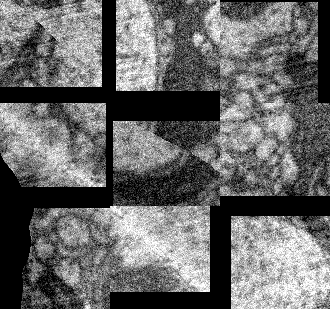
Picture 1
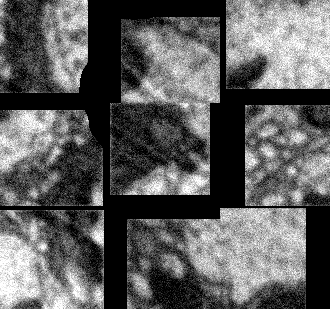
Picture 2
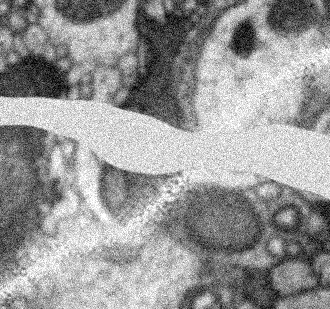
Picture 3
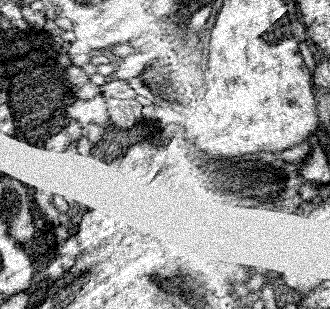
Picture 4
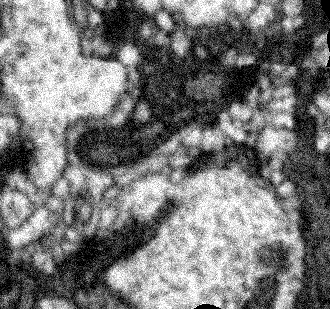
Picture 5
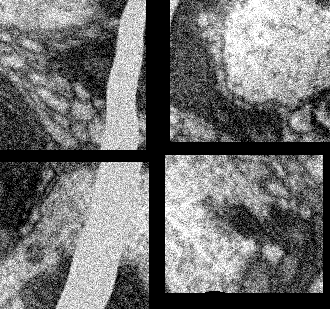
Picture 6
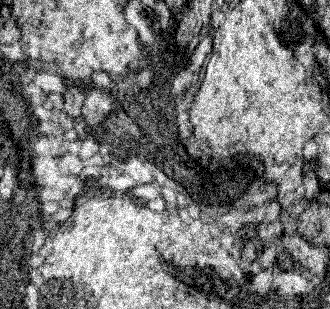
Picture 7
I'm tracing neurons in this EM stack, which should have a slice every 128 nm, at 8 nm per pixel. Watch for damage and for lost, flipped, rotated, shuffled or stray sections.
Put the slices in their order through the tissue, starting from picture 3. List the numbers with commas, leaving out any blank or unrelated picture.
3, 4, 1, 6, 2, 7, 5

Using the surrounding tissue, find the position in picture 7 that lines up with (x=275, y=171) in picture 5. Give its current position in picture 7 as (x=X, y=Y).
(x=54, y=214)

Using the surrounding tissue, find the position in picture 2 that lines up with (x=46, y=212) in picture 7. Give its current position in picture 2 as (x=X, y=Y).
(x=11, y=77)

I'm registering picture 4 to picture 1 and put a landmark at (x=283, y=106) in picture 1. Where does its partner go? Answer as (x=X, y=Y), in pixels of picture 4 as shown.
(x=81, y=91)

